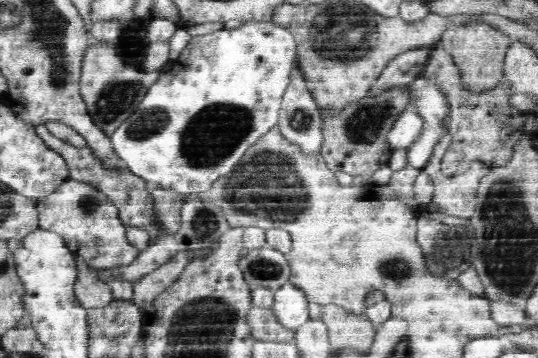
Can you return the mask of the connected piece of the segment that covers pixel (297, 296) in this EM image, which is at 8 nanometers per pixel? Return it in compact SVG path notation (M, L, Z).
M291 281L275 291L275 301L271 309L275 310L278 319L286 326L297 329L309 319L308 306L310 299L306 292Z

